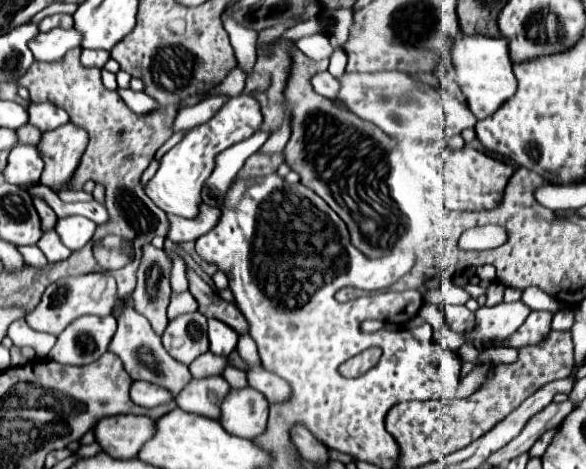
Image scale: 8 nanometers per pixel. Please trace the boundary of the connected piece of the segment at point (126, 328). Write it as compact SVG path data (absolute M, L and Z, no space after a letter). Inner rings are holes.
M132 295L122 303L120 313L112 313L112 315L118 321L118 331L116 331L116 335L112 339L112 345L108 349L122 359L126 373L132 379L150 381L158 387L164 387L166 391L170 391L172 397L178 397L178 393L192 381L188 365L184 365L184 363L180 363L180 361L176 361L168 355L168 351L162 347L160 337L156 337L156 333L152 333L152 327L148 325L148 319L132 307Z

